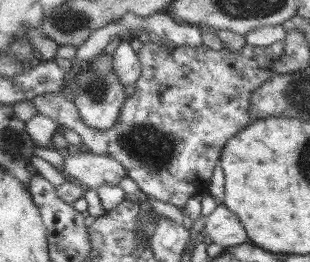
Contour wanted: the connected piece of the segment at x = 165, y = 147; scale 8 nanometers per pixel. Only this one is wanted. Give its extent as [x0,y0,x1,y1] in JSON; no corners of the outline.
[31,41,284,208]

